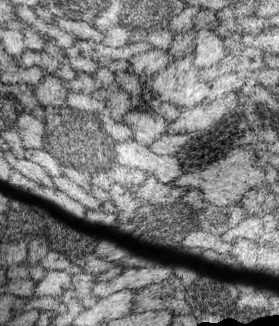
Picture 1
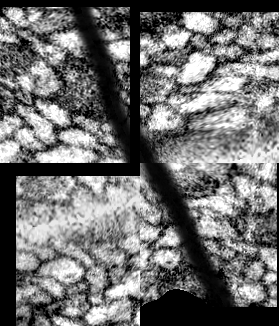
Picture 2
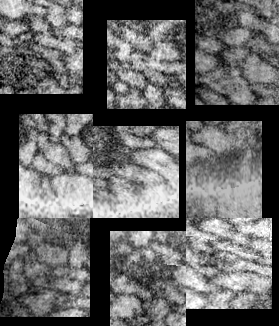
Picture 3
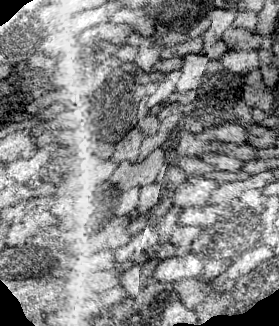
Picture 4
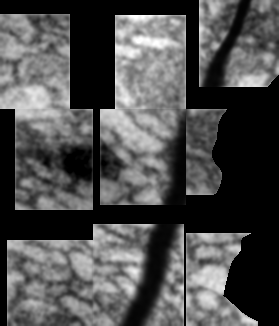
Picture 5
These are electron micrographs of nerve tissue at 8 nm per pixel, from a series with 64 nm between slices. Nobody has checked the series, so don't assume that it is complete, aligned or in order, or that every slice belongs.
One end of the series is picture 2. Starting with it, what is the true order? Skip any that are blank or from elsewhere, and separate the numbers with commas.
2, 4, 5, 1, 3

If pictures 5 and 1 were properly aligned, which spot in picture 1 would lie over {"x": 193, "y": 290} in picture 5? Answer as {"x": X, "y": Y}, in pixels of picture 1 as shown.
{"x": 19, "y": 53}

